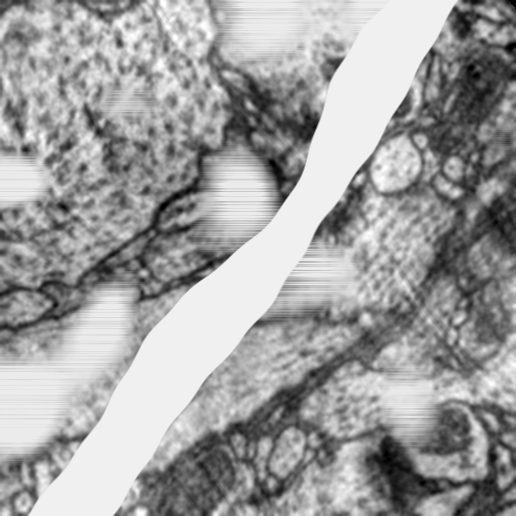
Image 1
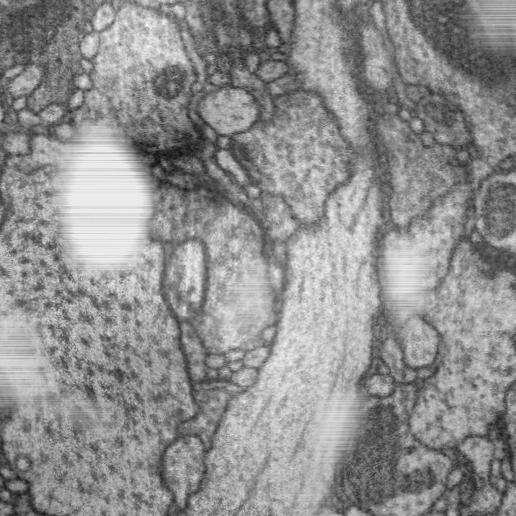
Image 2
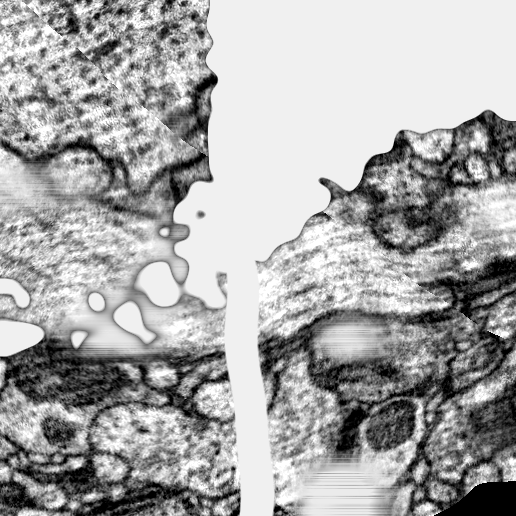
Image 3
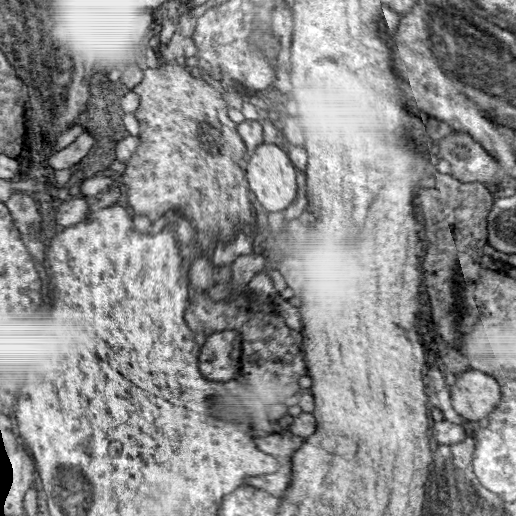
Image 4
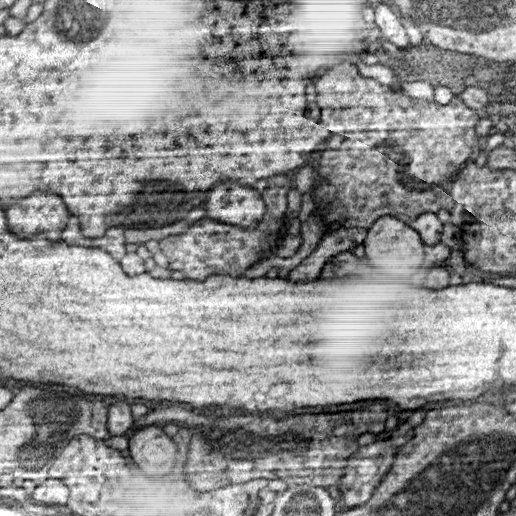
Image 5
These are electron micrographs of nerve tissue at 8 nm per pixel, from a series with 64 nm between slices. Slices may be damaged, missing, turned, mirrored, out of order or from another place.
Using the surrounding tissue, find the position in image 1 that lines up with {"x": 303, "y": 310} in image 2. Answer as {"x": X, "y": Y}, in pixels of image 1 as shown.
{"x": 261, "y": 335}

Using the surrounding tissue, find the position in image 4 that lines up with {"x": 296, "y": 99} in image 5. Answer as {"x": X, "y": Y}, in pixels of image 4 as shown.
{"x": 154, "y": 245}

